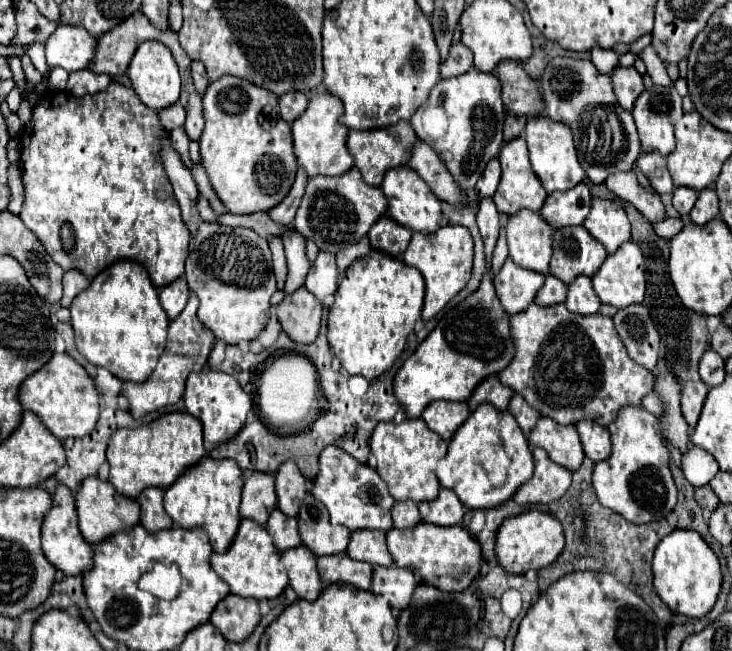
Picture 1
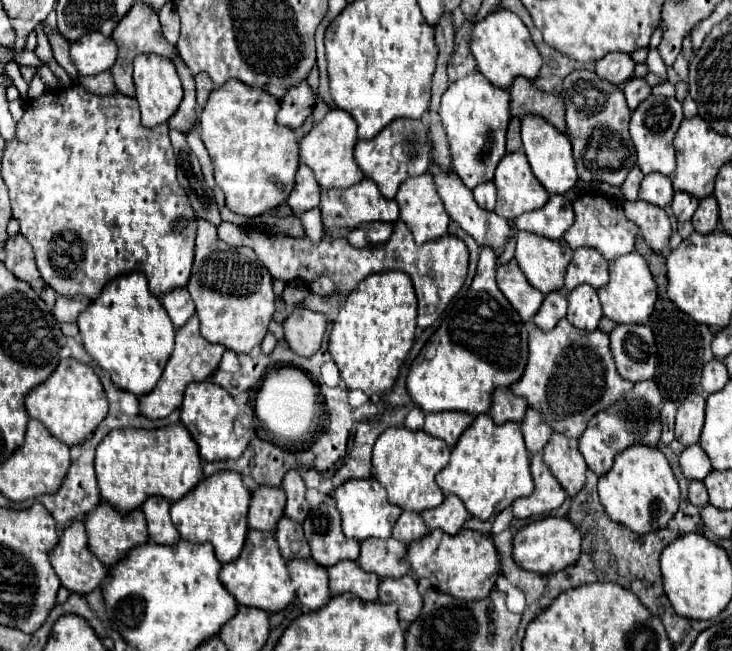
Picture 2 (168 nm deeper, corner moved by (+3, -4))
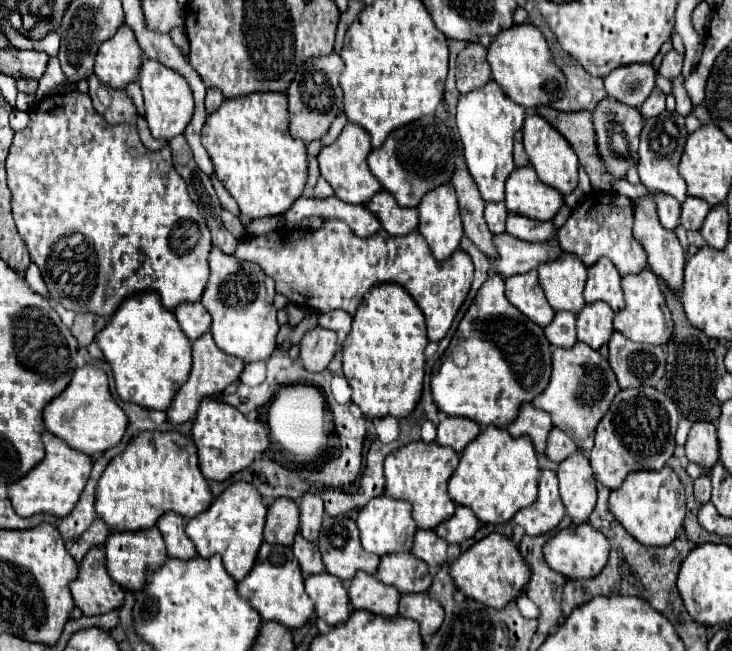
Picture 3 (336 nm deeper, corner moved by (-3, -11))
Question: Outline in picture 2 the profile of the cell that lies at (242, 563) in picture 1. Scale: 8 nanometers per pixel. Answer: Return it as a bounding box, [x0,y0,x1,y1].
[221,530,295,612]

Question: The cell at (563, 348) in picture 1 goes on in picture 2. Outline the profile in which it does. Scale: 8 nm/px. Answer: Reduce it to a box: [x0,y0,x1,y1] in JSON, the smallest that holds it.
[511,318,633,438]

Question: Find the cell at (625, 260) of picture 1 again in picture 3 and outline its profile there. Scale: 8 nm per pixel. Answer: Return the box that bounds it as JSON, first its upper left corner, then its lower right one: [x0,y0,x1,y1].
[613,267,673,345]

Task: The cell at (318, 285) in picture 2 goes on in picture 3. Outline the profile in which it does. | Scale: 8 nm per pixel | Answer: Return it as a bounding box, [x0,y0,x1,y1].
[319,311,351,335]

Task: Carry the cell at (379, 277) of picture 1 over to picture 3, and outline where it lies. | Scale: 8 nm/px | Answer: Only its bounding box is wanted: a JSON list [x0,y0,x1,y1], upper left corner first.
[343,283,427,417]

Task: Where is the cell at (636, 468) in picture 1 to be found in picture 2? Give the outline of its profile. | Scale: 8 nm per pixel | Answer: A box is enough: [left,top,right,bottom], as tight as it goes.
[599,444,679,534]

